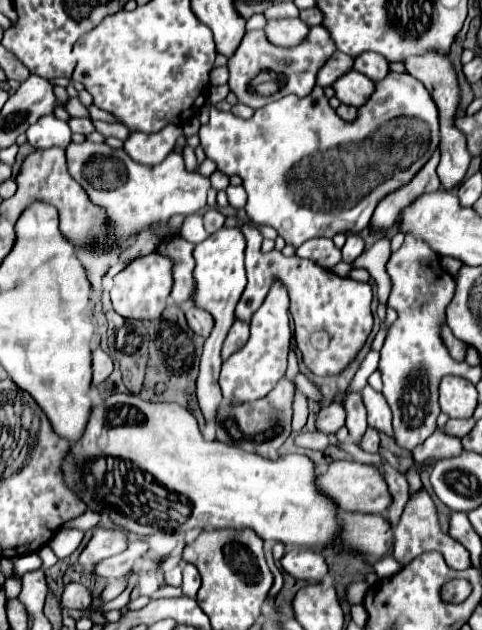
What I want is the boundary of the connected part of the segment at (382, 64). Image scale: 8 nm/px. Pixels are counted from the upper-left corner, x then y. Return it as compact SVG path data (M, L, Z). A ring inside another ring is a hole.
M365 52L365 54L357 56L353 68L357 72L365 74L367 78L371 78L373 82L379 82L381 78L385 78L385 74L389 74L389 62L373 52Z

